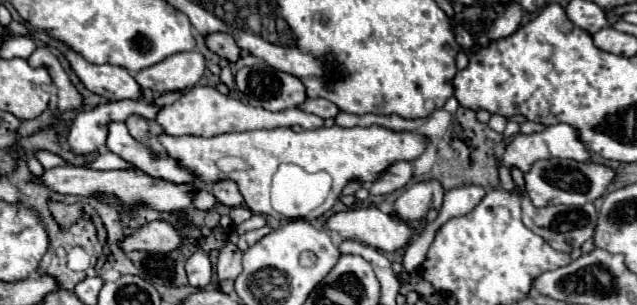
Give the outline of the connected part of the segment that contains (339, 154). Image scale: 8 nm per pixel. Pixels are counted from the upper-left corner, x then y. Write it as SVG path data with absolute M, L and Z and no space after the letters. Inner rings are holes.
M337 125L333 127L321 127L311 131L293 131L289 127L277 127L277 129L255 129L255 131L243 131L243 133L225 133L215 137L171 137L171 135L159 135L159 141L165 145L167 153L175 157L183 167L195 171L195 175L205 183L215 183L219 179L231 179L239 185L241 195L245 197L245 205L253 213L271 215L271 203L267 203L267 187L271 187L271 175L275 175L275 167L279 163L299 163L299 167L307 167L311 171L329 171L333 177L331 195L327 201L327 211L333 207L337 197L341 195L341 189L349 181L361 181L361 183L375 183L391 163L397 161L415 161L419 159L429 139L423 133L415 131L393 131L381 125L373 127L353 127L353 129L341 129ZM221 157L241 157L247 163L247 169L243 171L231 171L223 173L217 167L217 161Z

